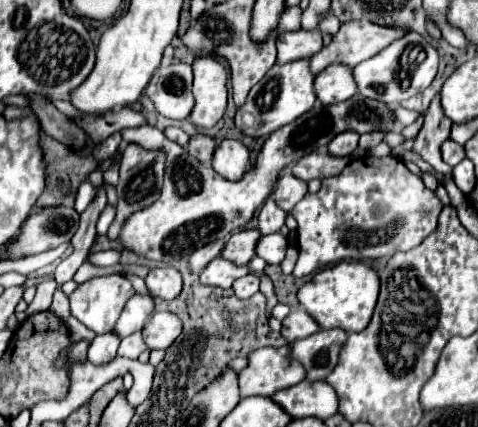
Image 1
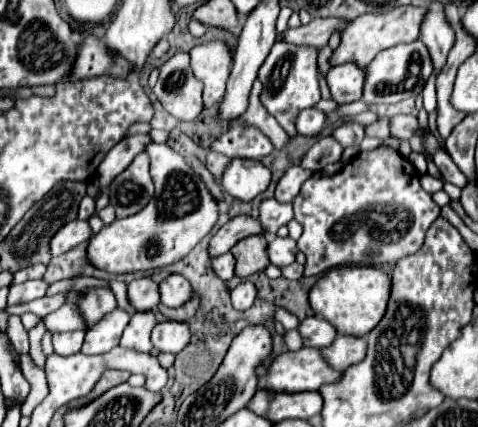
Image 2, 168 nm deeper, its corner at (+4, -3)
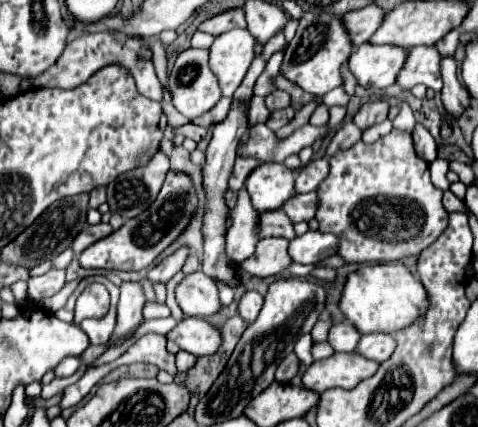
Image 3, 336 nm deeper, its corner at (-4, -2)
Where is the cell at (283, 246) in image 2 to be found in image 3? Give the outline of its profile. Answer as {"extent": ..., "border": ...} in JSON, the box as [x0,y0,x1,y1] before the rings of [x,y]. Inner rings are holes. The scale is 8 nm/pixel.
{"extent":[290,232,338,264],"border":[[[306,232],[290,242],[290,256],[300,264],[316,264],[338,252],[338,236],[324,232]]]}

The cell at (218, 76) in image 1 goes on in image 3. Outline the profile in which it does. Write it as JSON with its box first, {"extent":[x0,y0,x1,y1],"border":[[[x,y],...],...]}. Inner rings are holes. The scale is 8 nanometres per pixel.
{"extent":[210,28,254,96],"border":[[[236,28],[220,34],[210,48],[210,68],[216,72],[222,96],[232,96],[254,60],[254,38]]]}

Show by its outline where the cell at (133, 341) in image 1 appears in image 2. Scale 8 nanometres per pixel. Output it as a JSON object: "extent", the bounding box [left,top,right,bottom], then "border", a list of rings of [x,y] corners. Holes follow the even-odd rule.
{"extent":[120,311,156,353],"border":[[[152,311],[132,315],[132,319],[126,325],[124,335],[120,339],[120,345],[128,347],[128,349],[134,349],[134,351],[142,351],[142,353],[150,351],[152,349],[150,331],[154,329],[154,325],[156,325],[156,319],[154,319]]]}

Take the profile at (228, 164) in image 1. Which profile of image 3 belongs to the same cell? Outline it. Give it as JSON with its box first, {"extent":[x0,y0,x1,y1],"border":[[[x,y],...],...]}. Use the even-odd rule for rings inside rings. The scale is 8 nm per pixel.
{"extent":[246,164,296,212],"border":[[[262,164],[246,180],[246,190],[258,212],[280,210],[284,202],[296,196],[296,174],[284,164]]]}

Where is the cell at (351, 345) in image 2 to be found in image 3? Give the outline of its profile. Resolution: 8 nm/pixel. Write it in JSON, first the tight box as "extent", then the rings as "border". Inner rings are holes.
{"extent":[358,334,396,360],"border":[[[364,334],[358,344],[358,352],[370,360],[388,360],[396,350],[396,340],[390,334]]]}

